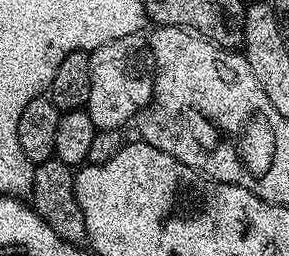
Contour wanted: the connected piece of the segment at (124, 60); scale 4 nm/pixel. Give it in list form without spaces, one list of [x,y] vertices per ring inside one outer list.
[[[142,33],[121,36],[121,40],[98,46],[91,54],[91,87],[85,107],[96,130],[118,130],[126,127],[126,122],[150,103],[154,83],[149,42]]]

